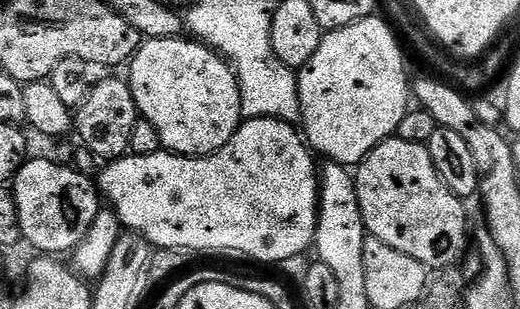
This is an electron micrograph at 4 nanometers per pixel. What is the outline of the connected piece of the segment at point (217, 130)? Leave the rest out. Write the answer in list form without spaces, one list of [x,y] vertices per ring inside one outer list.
[[[193,37],[145,39],[128,64],[127,82],[140,118],[155,125],[164,150],[174,155],[210,155],[241,128],[241,87],[232,67],[212,47]]]

